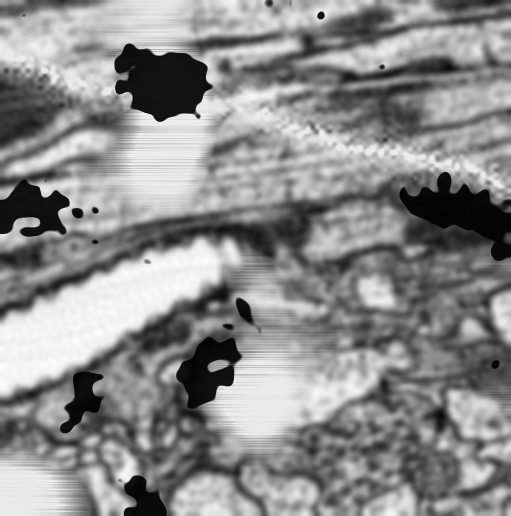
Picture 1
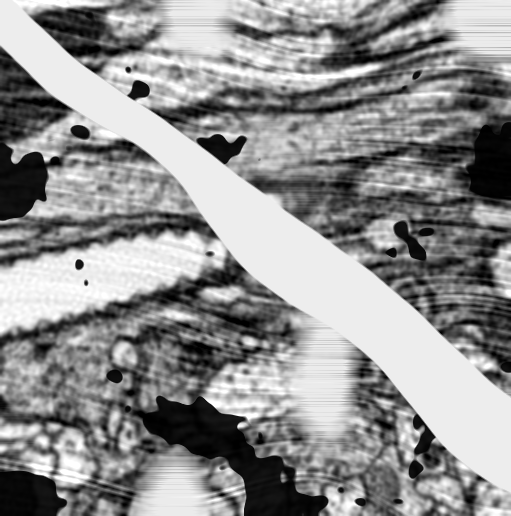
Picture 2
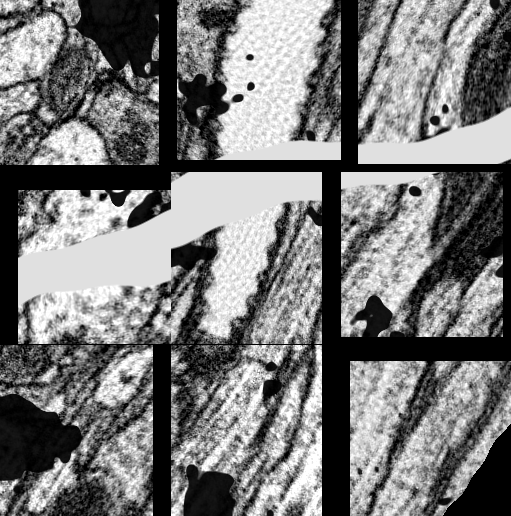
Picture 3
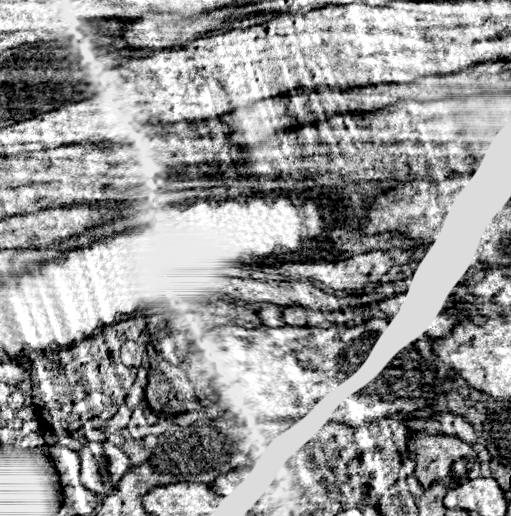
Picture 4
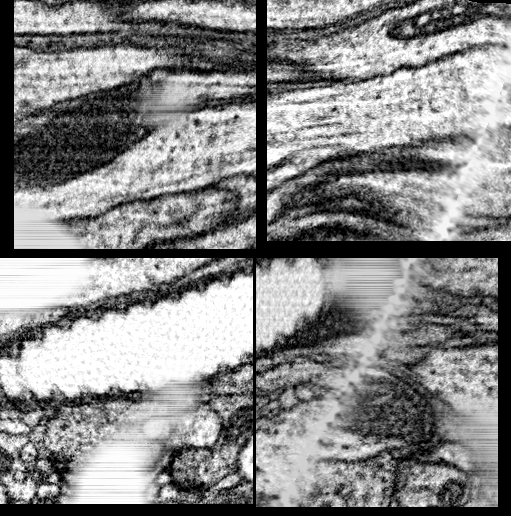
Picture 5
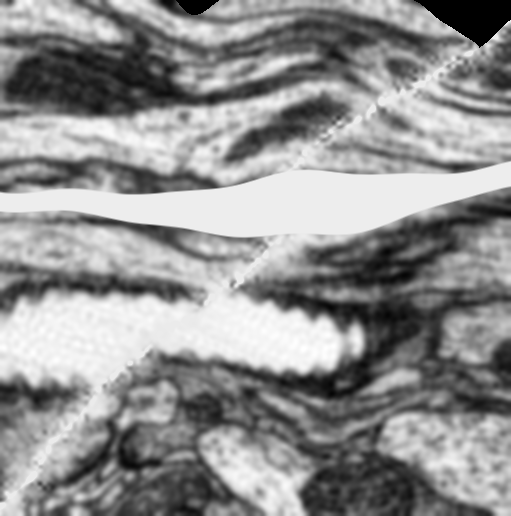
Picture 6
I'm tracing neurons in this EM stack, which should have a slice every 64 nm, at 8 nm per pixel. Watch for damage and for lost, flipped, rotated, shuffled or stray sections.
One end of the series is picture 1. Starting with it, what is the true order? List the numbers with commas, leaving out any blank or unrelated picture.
1, 2, 3, 4, 5, 6

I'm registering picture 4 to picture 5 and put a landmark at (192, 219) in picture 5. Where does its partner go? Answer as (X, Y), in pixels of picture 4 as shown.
(173, 143)

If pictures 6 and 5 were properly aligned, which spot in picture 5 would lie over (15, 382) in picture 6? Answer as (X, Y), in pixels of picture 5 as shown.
(81, 386)

